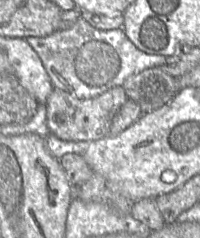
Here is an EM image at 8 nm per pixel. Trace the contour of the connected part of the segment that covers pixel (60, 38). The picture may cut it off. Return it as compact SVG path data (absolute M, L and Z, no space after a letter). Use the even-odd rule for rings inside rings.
M82 16L70 29L57 30L46 37L31 36L25 40L39 55L54 87L67 91L79 99L91 99L113 87L123 86L129 77L145 69L159 67L167 58L147 54L138 49L126 36L123 28L100 30L91 26Z

